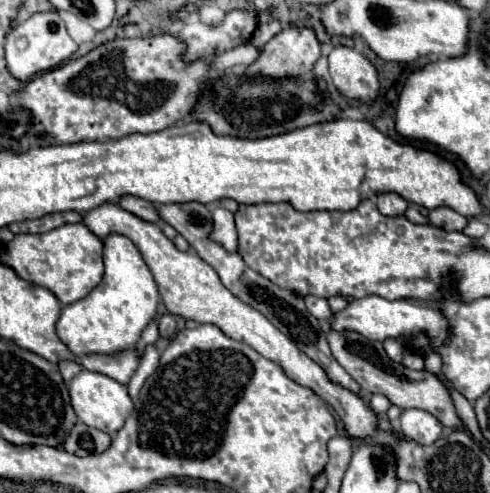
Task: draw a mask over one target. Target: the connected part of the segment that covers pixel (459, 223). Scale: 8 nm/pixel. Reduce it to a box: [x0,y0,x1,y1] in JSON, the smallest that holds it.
[429,208,467,230]

